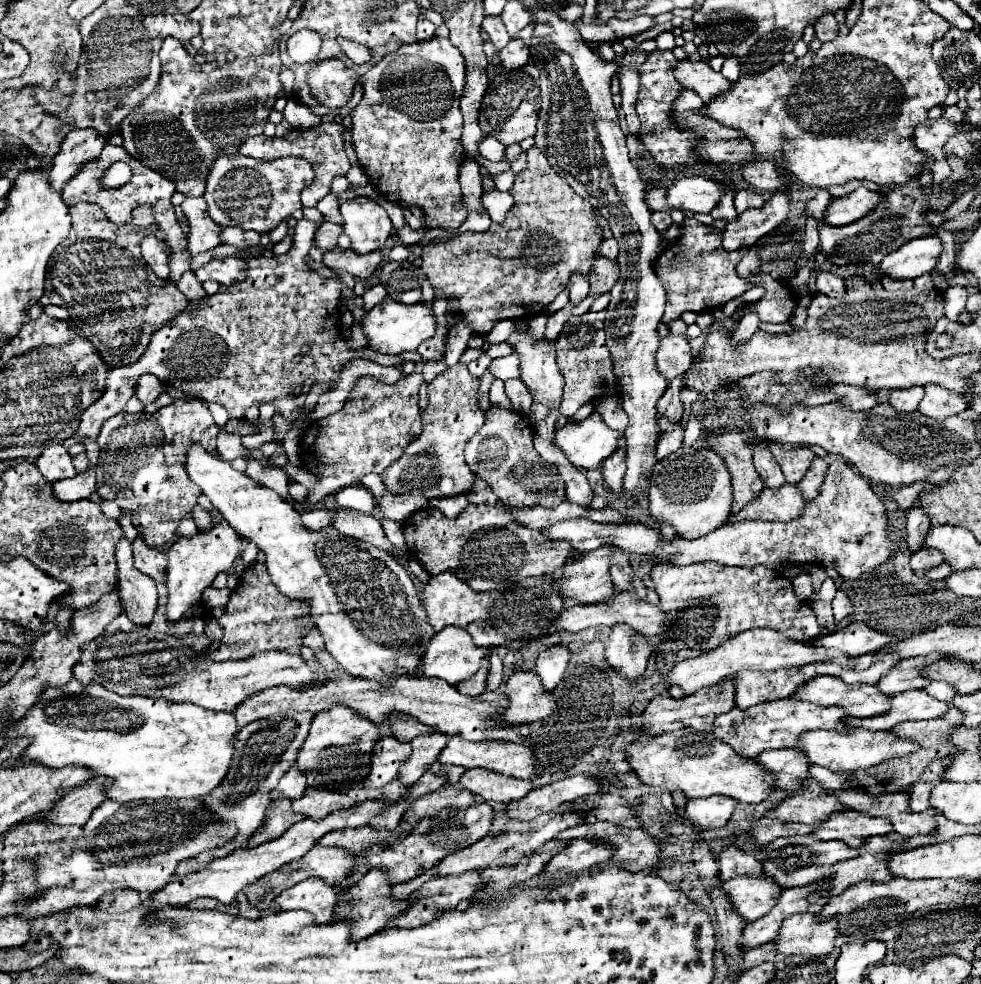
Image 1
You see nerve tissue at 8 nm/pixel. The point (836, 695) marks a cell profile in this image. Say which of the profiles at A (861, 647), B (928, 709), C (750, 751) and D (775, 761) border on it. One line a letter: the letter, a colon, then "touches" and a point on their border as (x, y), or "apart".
A: apart
B: touches (874, 715)
C: touches (823, 704)
D: apart

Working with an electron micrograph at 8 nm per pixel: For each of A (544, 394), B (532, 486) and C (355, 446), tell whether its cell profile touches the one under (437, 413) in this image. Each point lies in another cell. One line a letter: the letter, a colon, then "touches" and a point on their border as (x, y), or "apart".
A: apart
B: touches (465, 445)
C: touches (408, 442)

